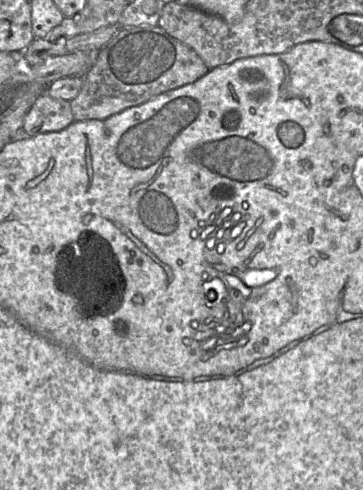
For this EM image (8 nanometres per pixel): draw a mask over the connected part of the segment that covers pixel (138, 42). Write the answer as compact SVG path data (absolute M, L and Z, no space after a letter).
M159 26L121 27L98 52L94 65L84 75L78 95L70 100L74 121L105 119L127 108L203 77L209 68L189 46Z

